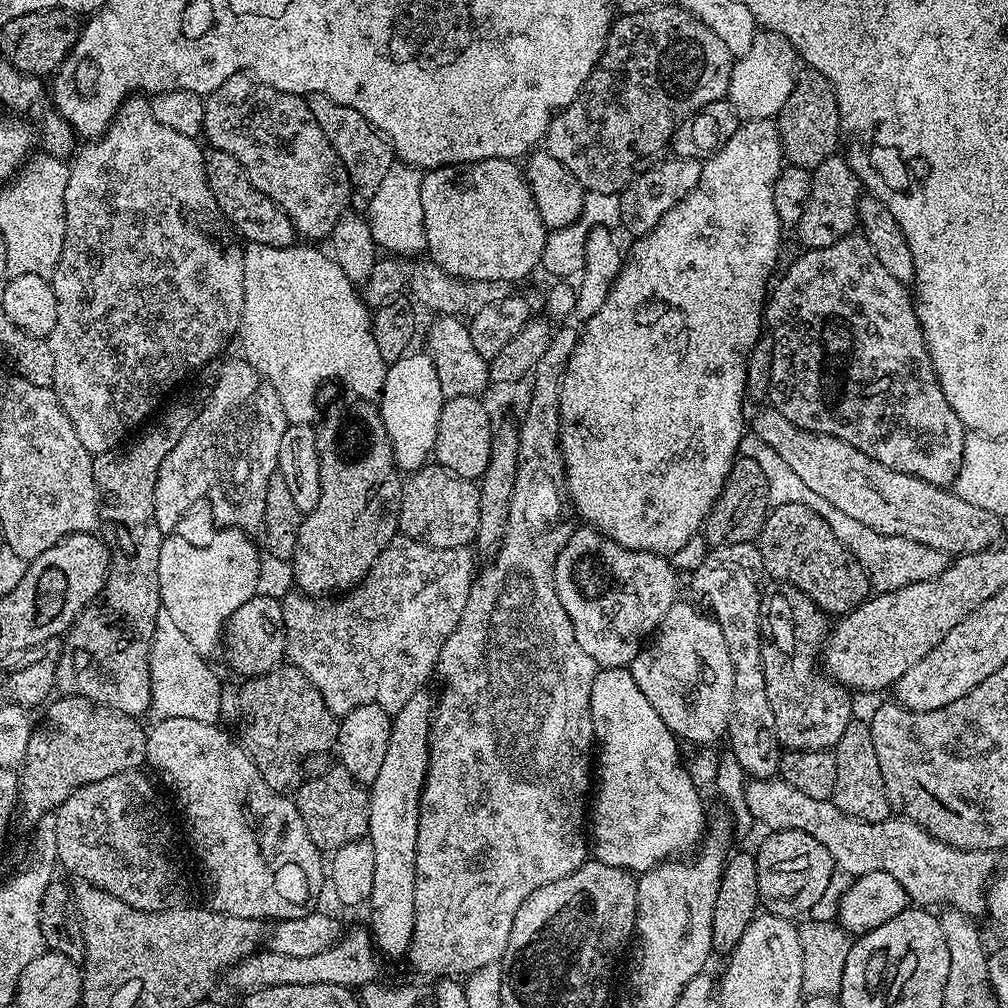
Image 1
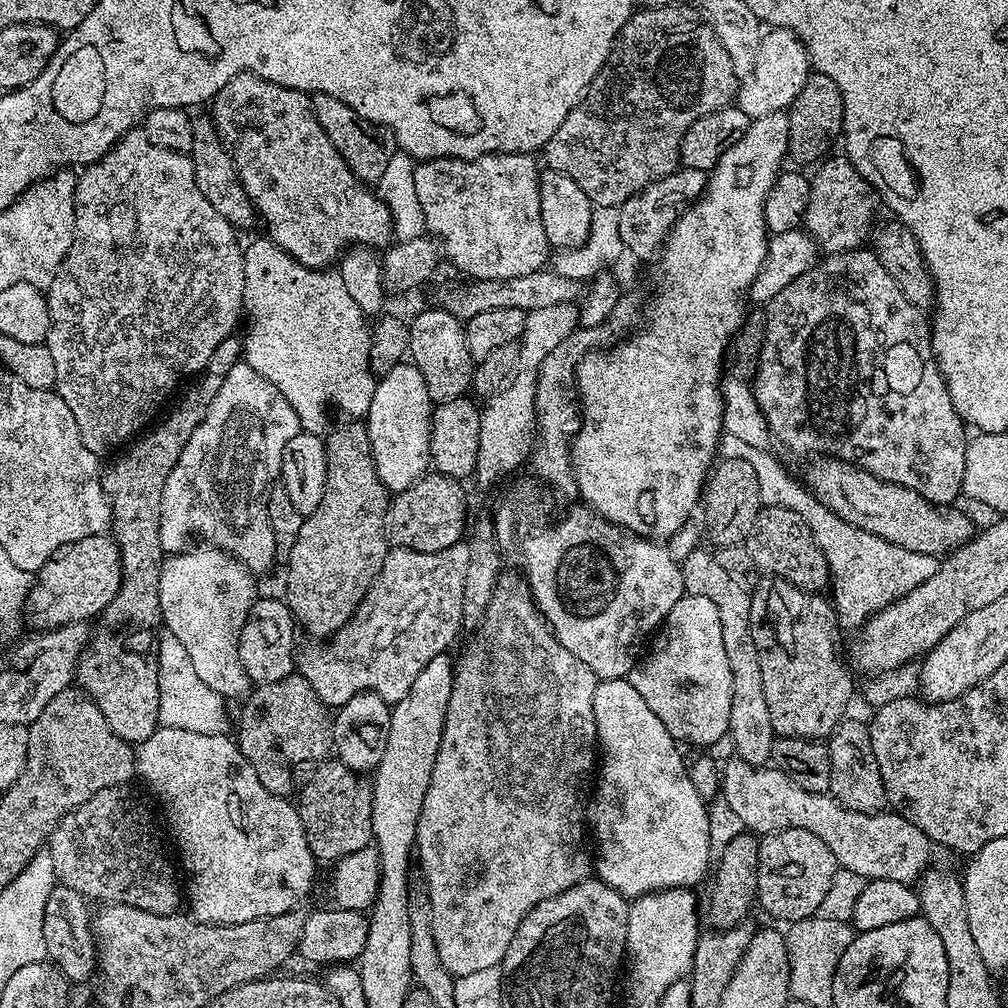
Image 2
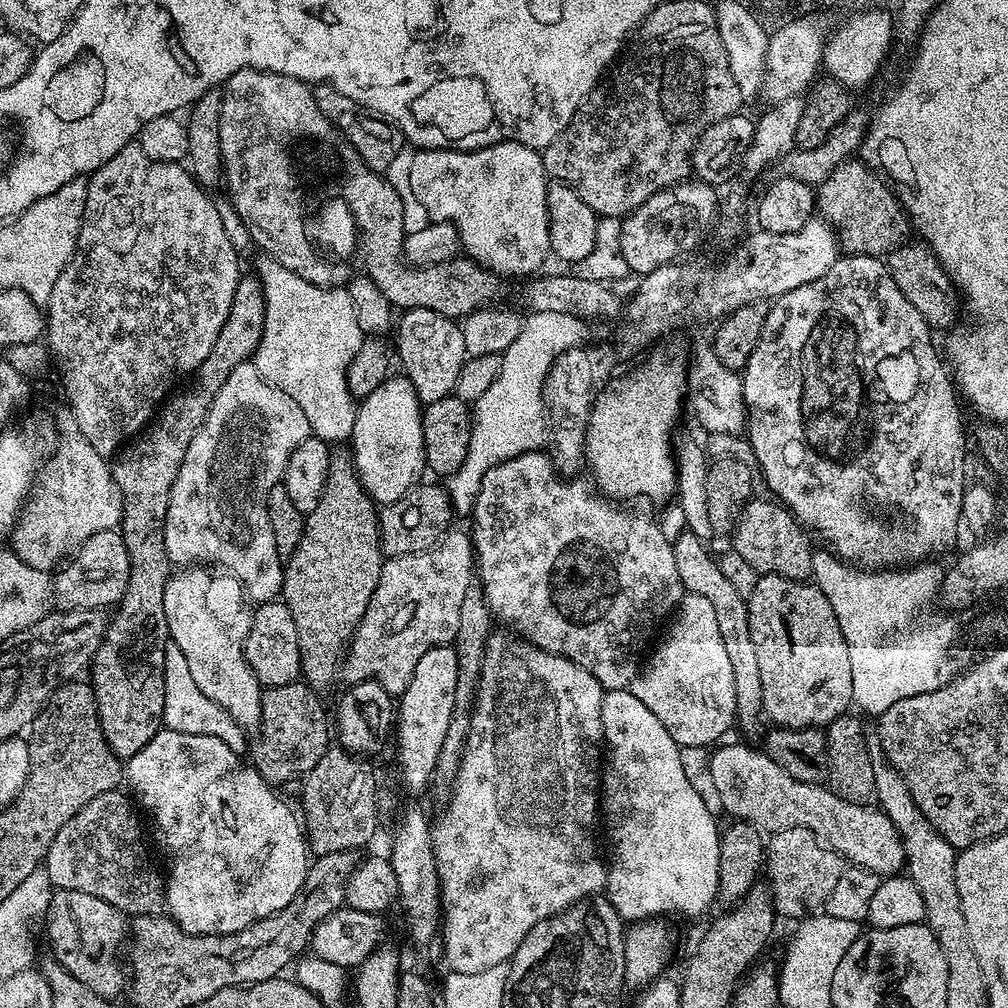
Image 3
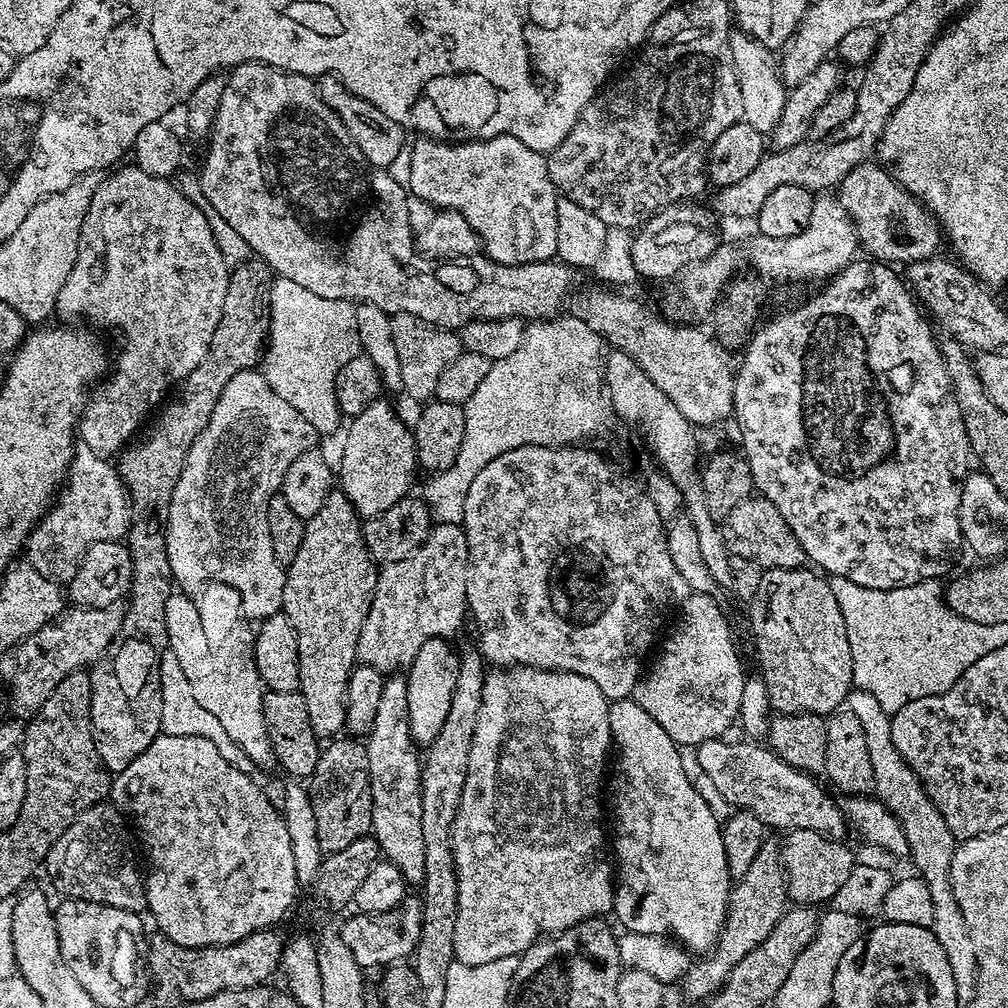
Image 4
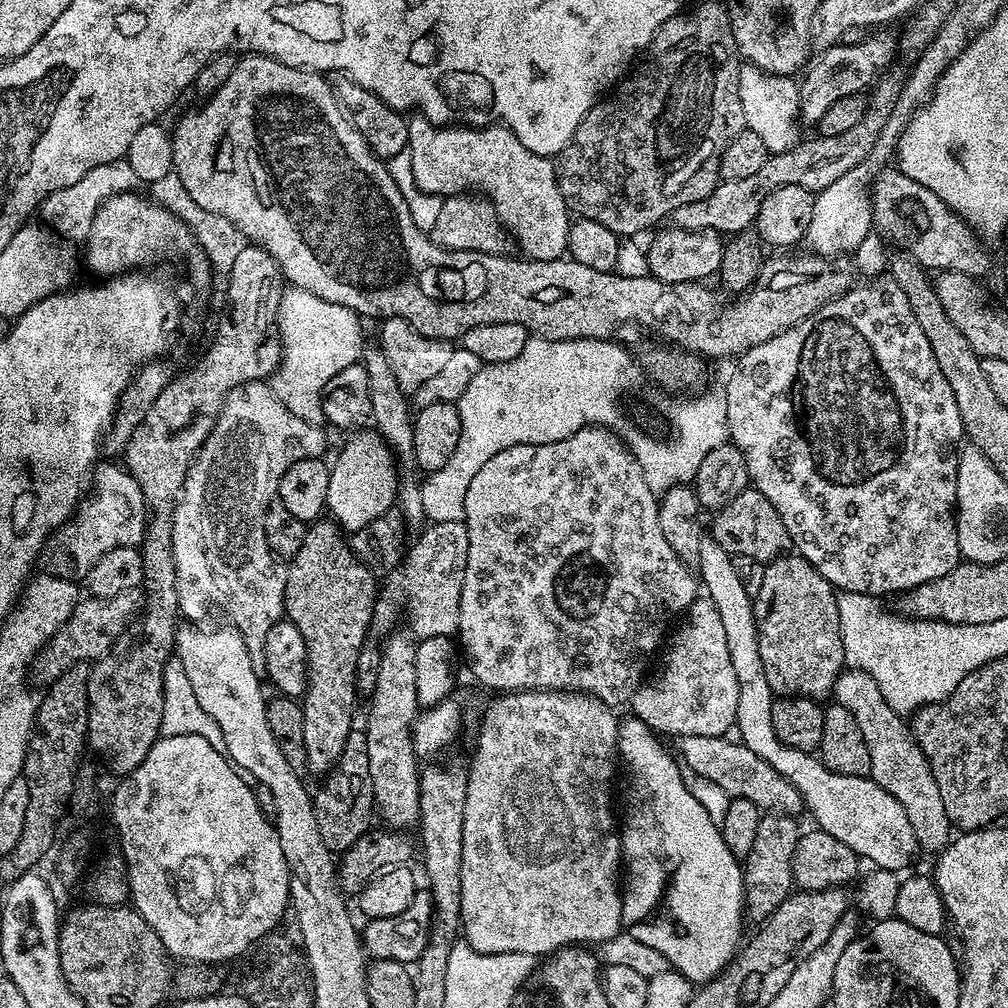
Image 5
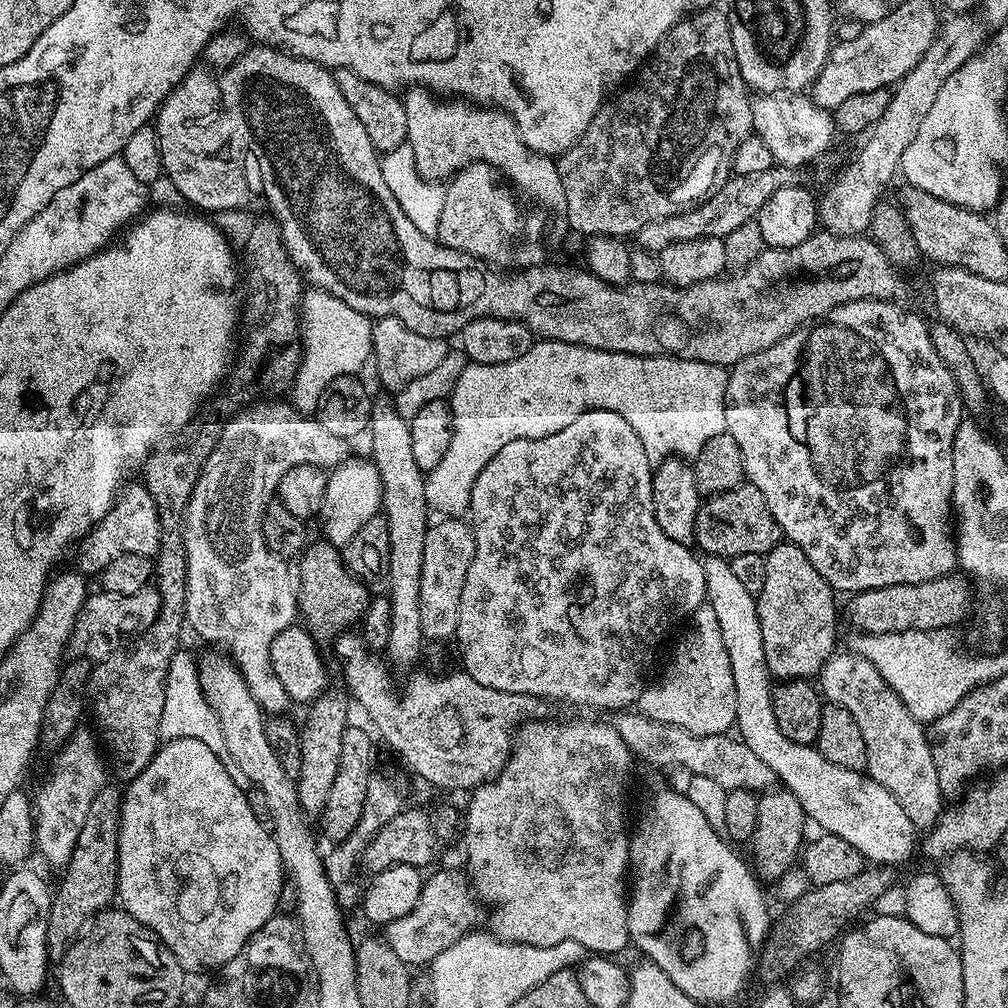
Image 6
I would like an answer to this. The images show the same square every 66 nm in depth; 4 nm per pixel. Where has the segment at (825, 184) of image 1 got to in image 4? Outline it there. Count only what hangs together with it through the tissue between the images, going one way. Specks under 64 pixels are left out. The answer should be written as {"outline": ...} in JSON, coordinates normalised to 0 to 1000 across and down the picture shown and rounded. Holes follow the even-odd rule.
{"outline":[[[872,162],[847,165],[831,184],[831,197],[849,226],[852,245],[864,257],[900,264],[908,258],[924,258],[934,249],[935,227],[929,215]]]}

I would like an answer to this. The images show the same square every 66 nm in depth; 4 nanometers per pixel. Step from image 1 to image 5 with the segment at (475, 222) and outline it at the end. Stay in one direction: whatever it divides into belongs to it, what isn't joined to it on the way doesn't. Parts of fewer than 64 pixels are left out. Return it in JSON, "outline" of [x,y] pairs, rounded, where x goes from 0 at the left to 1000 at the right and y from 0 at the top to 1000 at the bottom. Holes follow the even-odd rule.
{"outline":[[[413,113],[405,119],[404,147],[415,188],[438,196],[465,188],[479,192],[497,227],[512,237],[525,258],[555,258],[563,250],[565,211],[554,188],[552,164],[545,156],[522,149],[504,127],[434,125]]]}

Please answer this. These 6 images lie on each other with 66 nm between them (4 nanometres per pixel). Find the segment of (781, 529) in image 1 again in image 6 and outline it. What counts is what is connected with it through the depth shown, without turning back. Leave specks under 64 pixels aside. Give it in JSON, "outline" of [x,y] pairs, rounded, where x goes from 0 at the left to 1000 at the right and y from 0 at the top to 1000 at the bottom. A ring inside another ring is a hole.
{"outline":[[[741,478],[733,480],[719,488],[711,488],[710,491],[701,493],[700,498],[695,499],[690,515],[689,543],[695,549],[703,552],[725,554],[732,550],[752,550],[758,552],[764,545],[775,539],[776,529],[768,510],[764,510],[764,502],[760,502],[760,494],[756,494],[756,486],[752,482]]]}

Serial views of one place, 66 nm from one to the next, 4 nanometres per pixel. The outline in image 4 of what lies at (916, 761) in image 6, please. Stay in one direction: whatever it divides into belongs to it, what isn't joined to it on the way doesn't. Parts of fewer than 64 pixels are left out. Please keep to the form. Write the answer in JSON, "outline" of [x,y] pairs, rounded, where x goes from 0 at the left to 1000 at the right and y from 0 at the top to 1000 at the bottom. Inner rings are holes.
{"outline":[[[846,685],[841,688],[839,701],[851,708],[851,716],[855,719],[855,728],[859,732],[859,744],[863,744],[863,760],[867,763],[867,786],[874,798],[885,806],[899,829],[900,848],[914,873],[919,875],[919,883],[923,883],[923,892],[927,895],[927,915],[925,926],[931,931],[938,951],[942,953],[942,962],[946,966],[946,982],[948,991],[959,994],[966,990],[968,981],[968,951],[966,938],[962,936],[962,925],[958,923],[958,913],[954,911],[954,903],[950,903],[950,895],[946,895],[946,887],[942,879],[942,855],[948,846],[950,836],[948,828],[938,819],[935,808],[919,788],[915,776],[903,764],[903,760],[891,748],[887,736],[883,732],[885,719],[882,707],[873,703],[871,696],[863,688]]]}

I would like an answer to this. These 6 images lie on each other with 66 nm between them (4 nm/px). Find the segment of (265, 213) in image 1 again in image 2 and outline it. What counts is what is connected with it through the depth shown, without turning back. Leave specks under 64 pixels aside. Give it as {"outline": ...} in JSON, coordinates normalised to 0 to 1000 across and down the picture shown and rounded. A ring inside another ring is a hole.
{"outline":[[[202,113],[202,115],[193,116],[190,123],[188,154],[196,187],[200,188],[200,192],[204,192],[208,204],[212,204],[212,208],[216,208],[216,212],[220,212],[220,216],[228,219],[231,226],[235,228],[246,226],[253,218],[256,218],[251,195],[246,195],[246,190],[242,188],[243,180],[240,178],[238,170],[234,168],[233,161],[230,160],[229,151],[222,146],[222,141],[219,139],[217,131],[214,130],[209,114]]]}

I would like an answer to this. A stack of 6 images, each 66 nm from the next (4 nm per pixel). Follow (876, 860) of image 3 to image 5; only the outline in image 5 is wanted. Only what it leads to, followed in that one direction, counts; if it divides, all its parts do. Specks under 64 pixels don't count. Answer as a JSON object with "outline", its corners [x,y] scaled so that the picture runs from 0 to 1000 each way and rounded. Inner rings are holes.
{"outline":[[[676,730],[674,753],[684,767],[700,772],[714,780],[724,792],[743,794],[748,800],[762,808],[790,810],[799,801],[794,785],[768,764],[762,756],[752,752],[751,748],[729,733],[718,730]]]}

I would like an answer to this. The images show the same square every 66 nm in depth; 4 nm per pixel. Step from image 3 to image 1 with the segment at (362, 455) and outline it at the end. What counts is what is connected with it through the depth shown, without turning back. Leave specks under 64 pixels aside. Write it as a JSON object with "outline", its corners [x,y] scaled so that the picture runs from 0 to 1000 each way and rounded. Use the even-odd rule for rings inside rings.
{"outline":[[[411,348],[398,353],[390,358],[383,366],[381,383],[375,397],[377,413],[383,423],[385,434],[388,437],[389,445],[392,447],[394,463],[401,468],[410,468],[420,463],[426,457],[428,450],[432,447],[435,431],[435,416],[440,405],[440,392],[435,378],[433,364],[429,353],[424,349],[415,351]]]}

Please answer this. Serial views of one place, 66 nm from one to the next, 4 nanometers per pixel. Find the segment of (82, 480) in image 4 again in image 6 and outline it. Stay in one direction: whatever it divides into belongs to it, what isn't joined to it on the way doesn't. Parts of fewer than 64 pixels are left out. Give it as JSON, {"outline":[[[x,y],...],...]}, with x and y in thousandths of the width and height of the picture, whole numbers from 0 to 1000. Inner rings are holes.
{"outline":[[[128,479],[116,491],[115,499],[105,510],[105,514],[93,521],[87,531],[78,537],[77,545],[79,544],[79,549],[75,552],[74,560],[78,566],[84,569],[90,569],[90,567],[99,569],[102,568],[106,560],[113,558],[113,554],[121,554],[125,550],[141,550],[151,554],[159,547],[157,506],[142,479],[130,480]]]}

